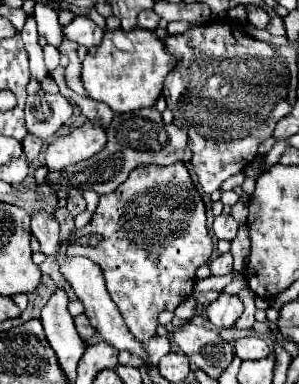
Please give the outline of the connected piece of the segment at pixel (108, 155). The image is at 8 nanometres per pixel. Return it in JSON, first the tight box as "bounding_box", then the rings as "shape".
{"bounding_box":[48,108,192,194],"shape":[[[154,108],[114,114],[114,120],[108,126],[108,142],[104,150],[76,166],[68,166],[62,174],[48,174],[48,182],[58,182],[64,188],[80,188],[94,190],[96,194],[110,194],[128,178],[128,174],[138,164],[170,166],[174,162],[190,162],[192,154],[186,144],[186,138],[188,136],[184,130],[176,128],[174,124],[164,124],[160,112]]]}

